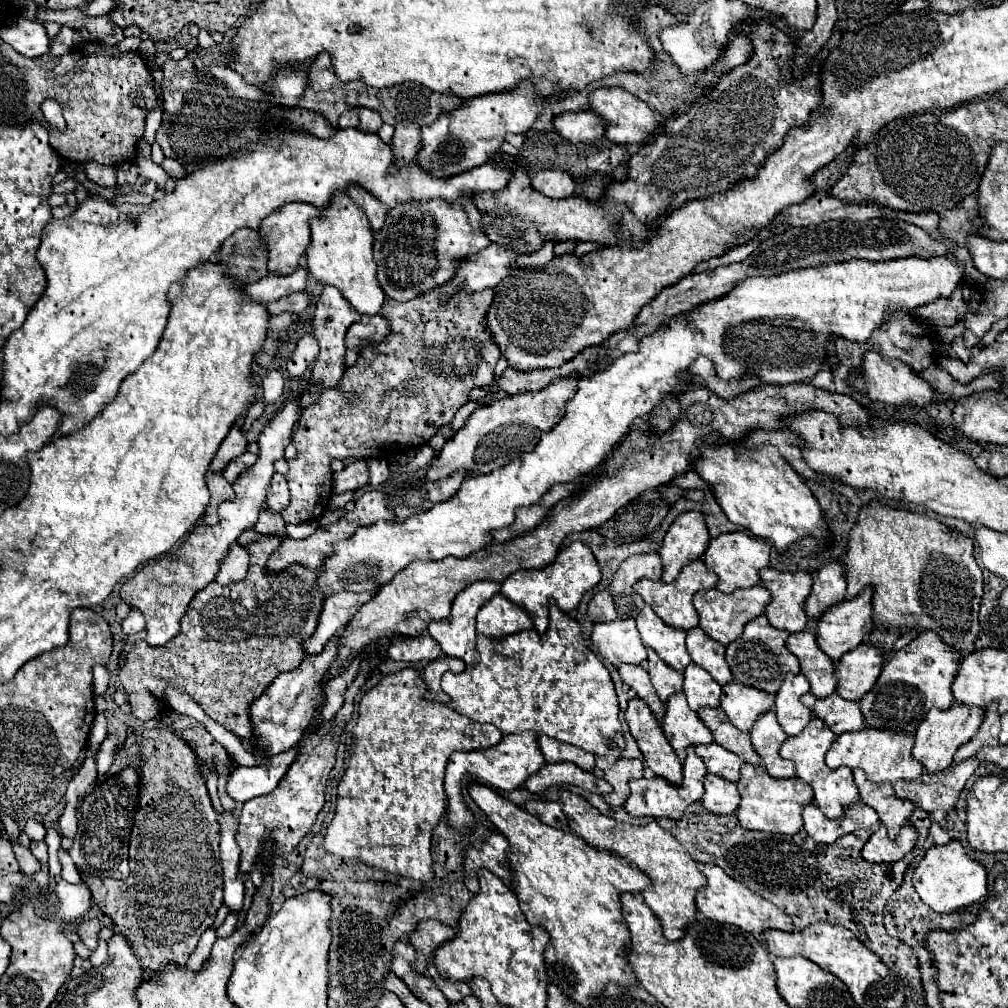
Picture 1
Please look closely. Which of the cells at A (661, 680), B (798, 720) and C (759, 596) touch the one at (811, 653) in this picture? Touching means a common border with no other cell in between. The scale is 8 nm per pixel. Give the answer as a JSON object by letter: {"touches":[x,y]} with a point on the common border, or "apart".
{"A":"apart","B":{"touches":[807,680]},"C":"apart"}

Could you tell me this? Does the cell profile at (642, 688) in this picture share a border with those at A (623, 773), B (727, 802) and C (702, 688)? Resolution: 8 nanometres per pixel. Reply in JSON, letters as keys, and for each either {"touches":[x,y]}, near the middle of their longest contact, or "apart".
{"A":"apart","B":"apart","C":"apart"}

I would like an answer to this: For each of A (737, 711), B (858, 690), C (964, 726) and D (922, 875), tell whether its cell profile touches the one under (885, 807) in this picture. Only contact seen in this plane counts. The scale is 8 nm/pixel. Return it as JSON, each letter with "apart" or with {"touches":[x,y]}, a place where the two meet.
{"A":"apart","B":"apart","C":"apart","D":"apart"}

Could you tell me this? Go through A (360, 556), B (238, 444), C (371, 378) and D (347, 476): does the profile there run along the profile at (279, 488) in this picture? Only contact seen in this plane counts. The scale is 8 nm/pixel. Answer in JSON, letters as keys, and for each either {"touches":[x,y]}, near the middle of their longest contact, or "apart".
{"A":"apart","B":"apart","C":{"touches":[289,494]},"D":"apart"}

